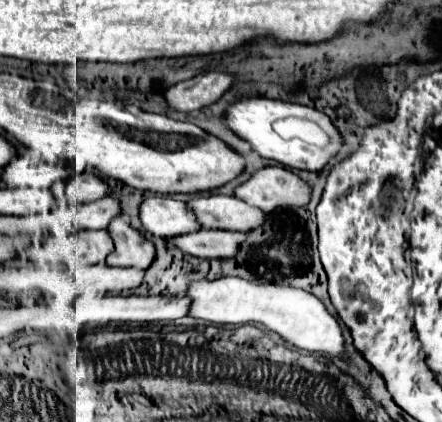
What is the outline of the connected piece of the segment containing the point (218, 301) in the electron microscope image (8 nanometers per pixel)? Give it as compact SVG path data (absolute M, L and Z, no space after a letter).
M223 277L215 281L195 281L189 285L187 295L193 299L191 317L217 323L217 325L245 325L261 323L269 331L279 333L287 343L307 349L313 353L323 353L331 357L343 355L343 335L335 317L329 315L325 305L311 293L293 287L279 285L259 285L239 277Z

